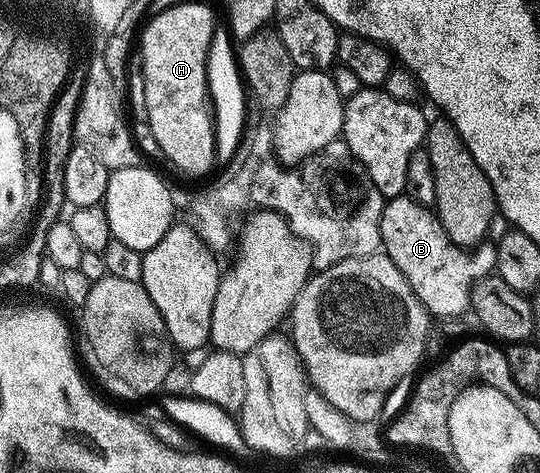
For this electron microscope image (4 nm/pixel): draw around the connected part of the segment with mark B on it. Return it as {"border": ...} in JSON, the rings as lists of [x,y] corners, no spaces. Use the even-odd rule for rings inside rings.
{"border":[[[399,196],[391,198],[383,205],[382,219],[380,220],[380,236],[382,237],[381,249],[392,260],[392,264],[396,264],[396,268],[400,268],[400,272],[404,276],[404,280],[408,280],[408,284],[412,288],[412,292],[416,292],[416,296],[421,300],[422,306],[426,309],[426,313],[438,318],[458,318],[462,313],[467,313],[470,310],[470,293],[474,287],[474,283],[480,278],[485,278],[494,270],[496,264],[497,245],[493,241],[483,240],[473,247],[472,252],[469,249],[457,246],[452,240],[448,240],[448,232],[444,232],[444,228],[440,224],[437,213],[431,207],[421,206],[416,200],[412,200],[409,196]]]}

